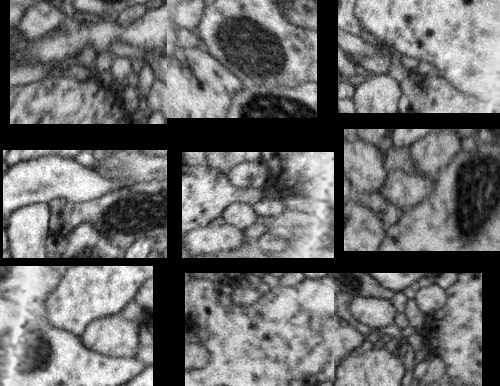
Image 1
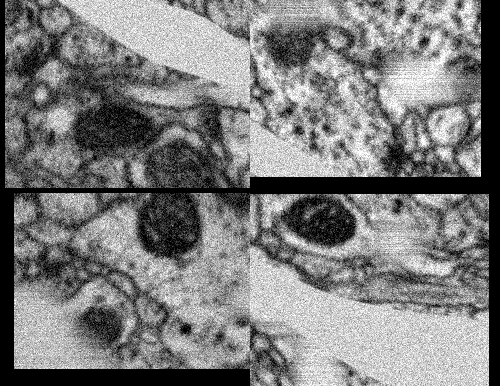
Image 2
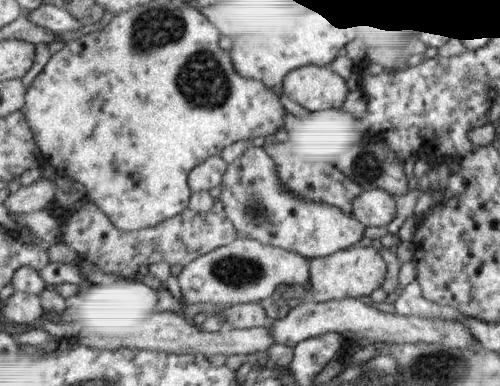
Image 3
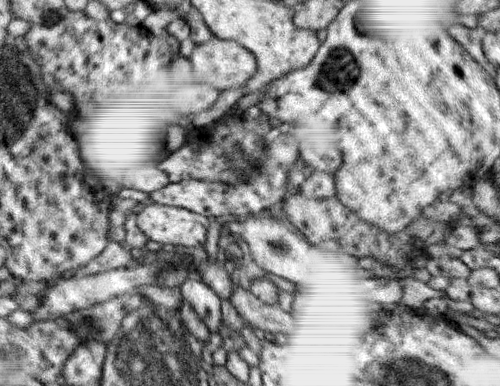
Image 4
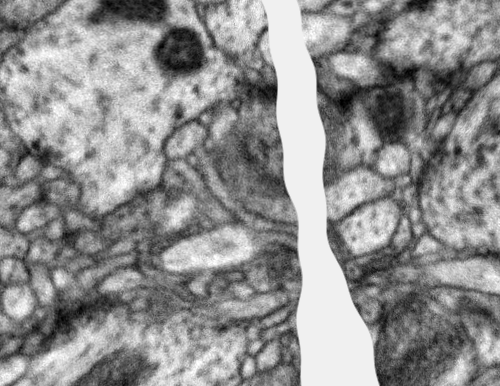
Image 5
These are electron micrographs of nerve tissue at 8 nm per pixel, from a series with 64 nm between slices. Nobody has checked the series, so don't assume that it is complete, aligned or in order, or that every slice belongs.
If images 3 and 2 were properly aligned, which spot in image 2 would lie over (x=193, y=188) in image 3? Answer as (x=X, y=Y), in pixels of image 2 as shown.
(x=154, y=324)

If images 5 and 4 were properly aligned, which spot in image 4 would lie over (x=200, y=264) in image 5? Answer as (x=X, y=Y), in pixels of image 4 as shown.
(x=298, y=273)

